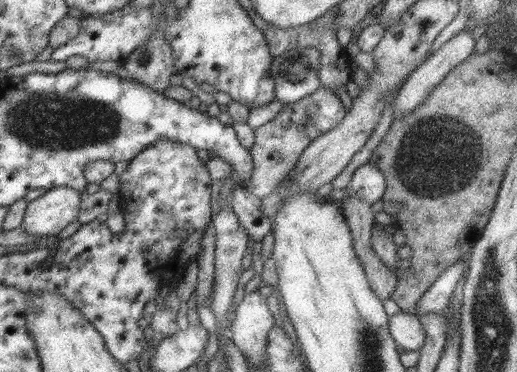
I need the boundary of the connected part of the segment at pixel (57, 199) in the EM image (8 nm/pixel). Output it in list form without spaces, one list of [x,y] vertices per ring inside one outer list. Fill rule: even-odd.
[[[52,187],[27,203],[19,226],[26,234],[56,236],[62,228],[77,220],[82,197],[73,188]]]

